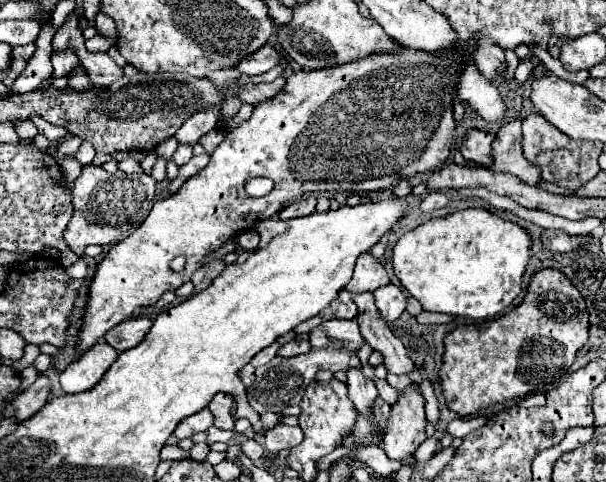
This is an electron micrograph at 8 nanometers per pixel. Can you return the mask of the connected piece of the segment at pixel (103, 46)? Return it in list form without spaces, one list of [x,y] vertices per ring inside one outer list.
[[[96,34],[94,38],[86,40],[88,52],[106,52],[110,46],[114,46],[114,38],[108,38],[108,36],[102,36],[102,34]]]

